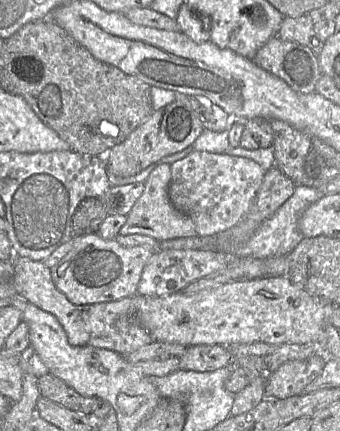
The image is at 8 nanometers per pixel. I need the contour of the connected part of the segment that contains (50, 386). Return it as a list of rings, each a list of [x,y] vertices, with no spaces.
[[[47,372],[38,378],[40,395],[70,410],[91,415],[98,405],[98,398],[84,397],[63,380]]]

